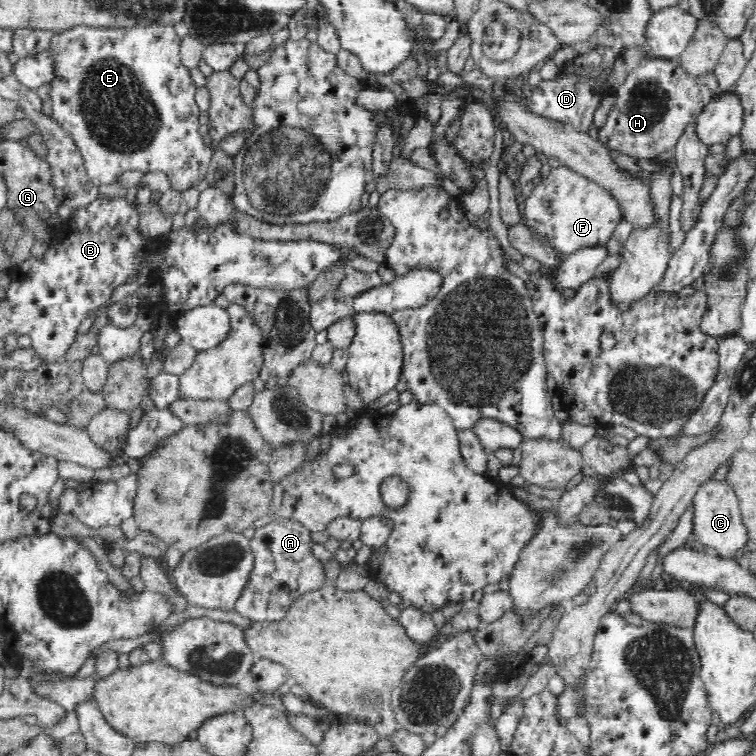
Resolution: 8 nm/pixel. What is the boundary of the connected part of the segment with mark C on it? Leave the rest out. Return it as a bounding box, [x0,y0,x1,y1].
[692,476,748,558]

